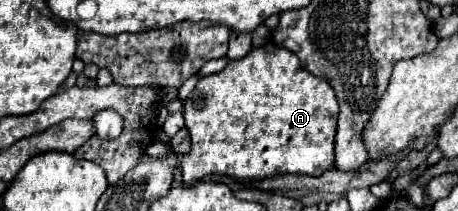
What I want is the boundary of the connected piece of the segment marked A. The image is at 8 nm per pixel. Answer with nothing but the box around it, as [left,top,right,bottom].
[180,44,338,184]

